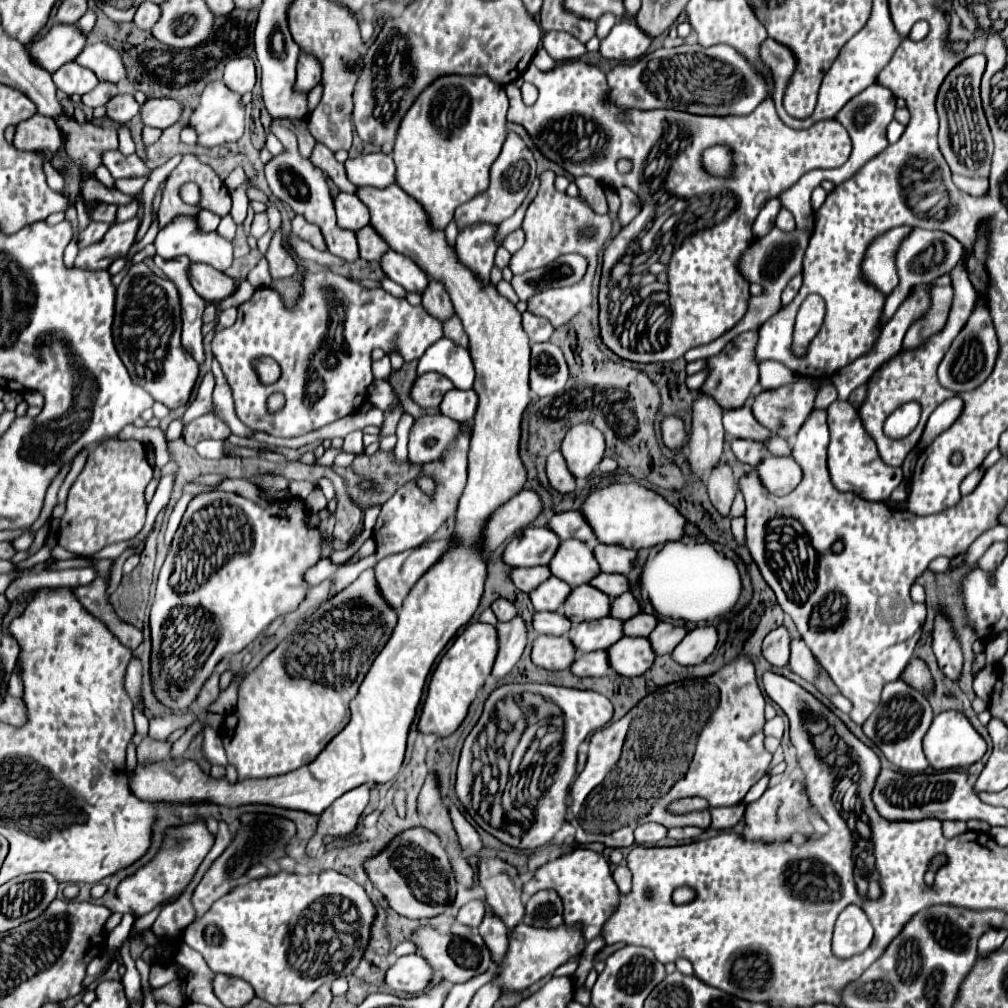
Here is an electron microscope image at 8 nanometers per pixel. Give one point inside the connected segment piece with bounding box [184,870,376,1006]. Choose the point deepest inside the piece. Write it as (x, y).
(246, 933)

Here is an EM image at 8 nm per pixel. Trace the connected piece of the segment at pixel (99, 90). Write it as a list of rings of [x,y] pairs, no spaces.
[[[100,82],[92,92],[84,94],[82,96],[82,104],[90,106],[90,108],[98,108],[98,106],[104,106],[110,98],[114,98],[118,94],[118,88],[114,84],[106,84],[106,82]]]

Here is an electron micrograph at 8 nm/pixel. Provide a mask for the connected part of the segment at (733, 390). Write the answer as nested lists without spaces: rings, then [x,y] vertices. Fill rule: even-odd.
[[[742,332],[732,342],[724,346],[724,350],[716,356],[706,360],[706,380],[698,392],[710,396],[722,410],[732,410],[744,406],[746,398],[752,394],[754,386],[758,384],[758,364],[756,364],[754,346],[756,346],[756,332]]]

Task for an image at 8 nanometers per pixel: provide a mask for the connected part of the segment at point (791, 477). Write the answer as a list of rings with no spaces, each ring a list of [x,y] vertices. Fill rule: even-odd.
[[[766,456],[756,470],[762,484],[776,496],[790,494],[802,480],[802,468],[792,456]]]

